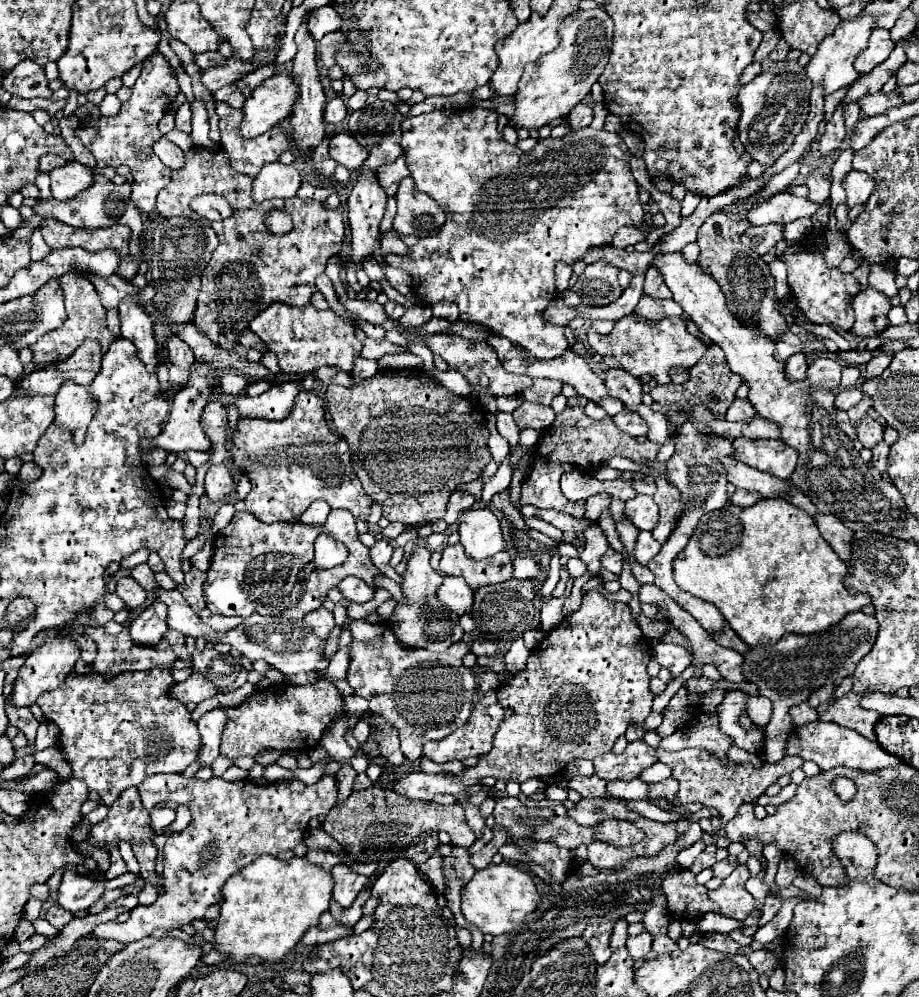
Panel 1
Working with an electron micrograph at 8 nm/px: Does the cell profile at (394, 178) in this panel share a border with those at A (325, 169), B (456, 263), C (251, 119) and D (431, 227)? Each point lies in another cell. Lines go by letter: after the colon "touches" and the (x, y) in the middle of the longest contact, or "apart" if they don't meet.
A: apart
B: touches (406, 164)
C: apart
D: touches (399, 183)

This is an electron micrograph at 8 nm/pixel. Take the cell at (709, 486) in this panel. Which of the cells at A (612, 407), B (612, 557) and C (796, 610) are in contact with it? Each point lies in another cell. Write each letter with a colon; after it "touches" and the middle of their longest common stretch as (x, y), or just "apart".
A: apart
B: apart
C: touches (680, 552)

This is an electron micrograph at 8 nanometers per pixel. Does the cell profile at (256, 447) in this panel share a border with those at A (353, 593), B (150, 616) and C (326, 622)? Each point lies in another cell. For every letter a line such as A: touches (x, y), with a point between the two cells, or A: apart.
A: apart
B: apart
C: apart

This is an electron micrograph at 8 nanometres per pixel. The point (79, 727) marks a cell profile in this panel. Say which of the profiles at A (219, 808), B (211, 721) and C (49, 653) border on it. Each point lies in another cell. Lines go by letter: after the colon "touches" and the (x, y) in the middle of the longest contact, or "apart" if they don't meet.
A: touches (158, 773)
B: touches (200, 739)
C: touches (54, 688)

